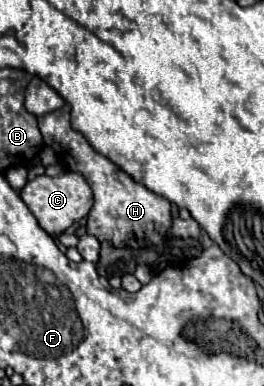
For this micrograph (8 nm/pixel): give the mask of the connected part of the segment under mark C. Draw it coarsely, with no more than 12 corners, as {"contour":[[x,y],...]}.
{"contour":[[80,173],[38,175],[20,197],[48,235],[92,207]]}

